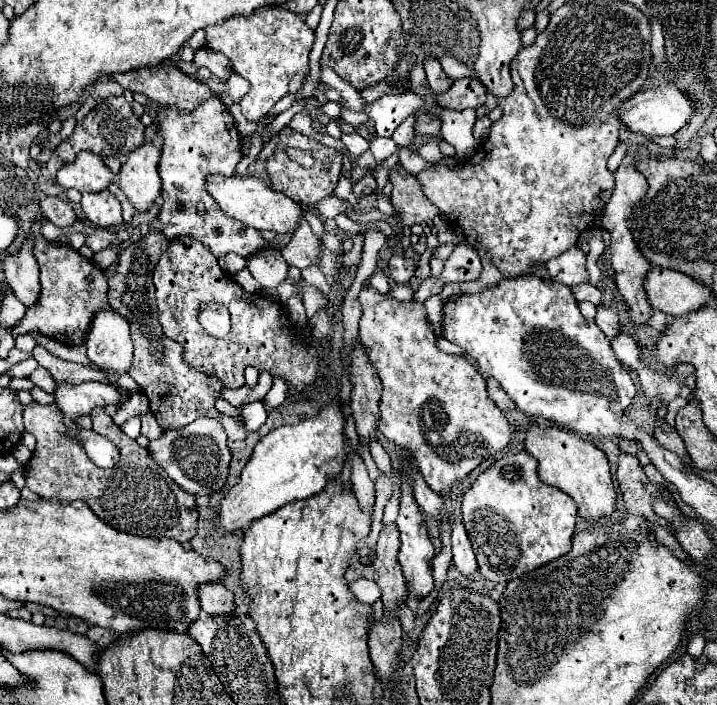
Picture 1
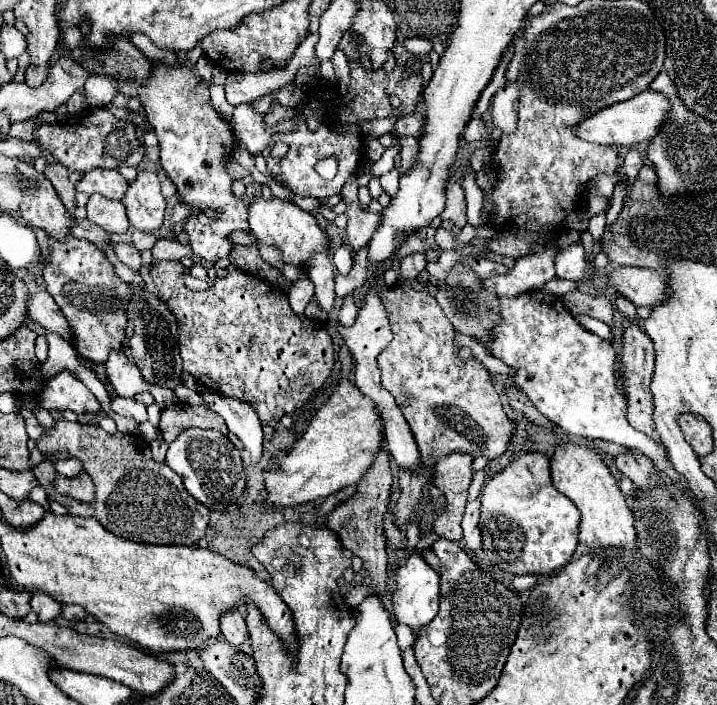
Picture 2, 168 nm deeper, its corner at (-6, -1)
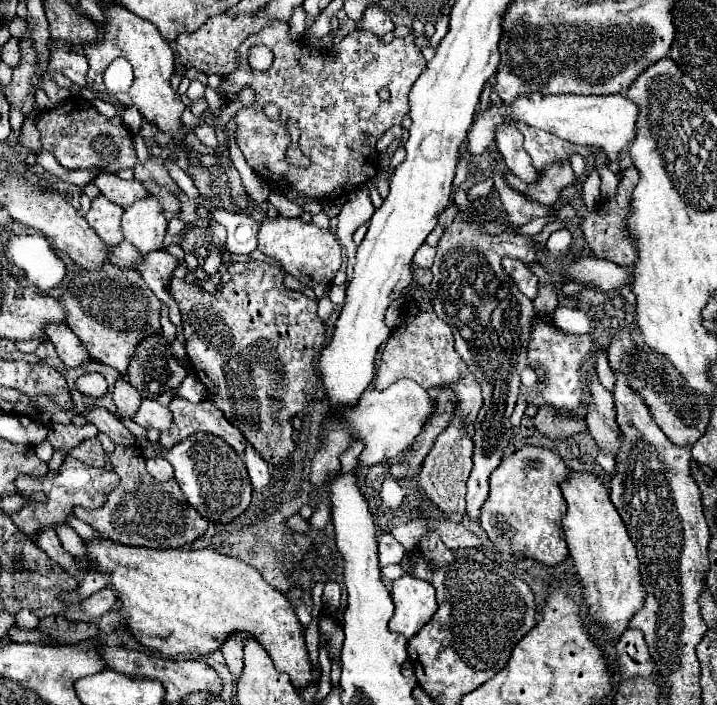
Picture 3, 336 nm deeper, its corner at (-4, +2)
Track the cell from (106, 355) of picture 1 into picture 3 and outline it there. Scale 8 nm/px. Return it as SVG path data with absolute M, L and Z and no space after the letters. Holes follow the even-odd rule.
M121 376L115 382L113 402L117 406L117 416L131 418L137 412L137 406L141 404L141 394L137 394L137 390L133 390L133 384L127 382L125 376Z

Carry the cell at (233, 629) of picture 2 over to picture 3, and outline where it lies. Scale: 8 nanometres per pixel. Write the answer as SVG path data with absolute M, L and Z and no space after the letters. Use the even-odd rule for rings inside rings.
M229 634L227 642L221 646L225 662L231 670L231 674L237 678L243 670L243 636L241 634Z

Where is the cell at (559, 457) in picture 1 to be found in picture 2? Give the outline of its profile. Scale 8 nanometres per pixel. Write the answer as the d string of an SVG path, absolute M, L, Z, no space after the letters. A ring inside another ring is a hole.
M561 445L557 447L551 459L551 477L553 485L573 501L573 505L581 513L579 523L579 543L591 551L599 547L621 547L621 549L637 549L633 513L621 495L615 477L609 473L607 465L601 457L583 447L583 445Z

